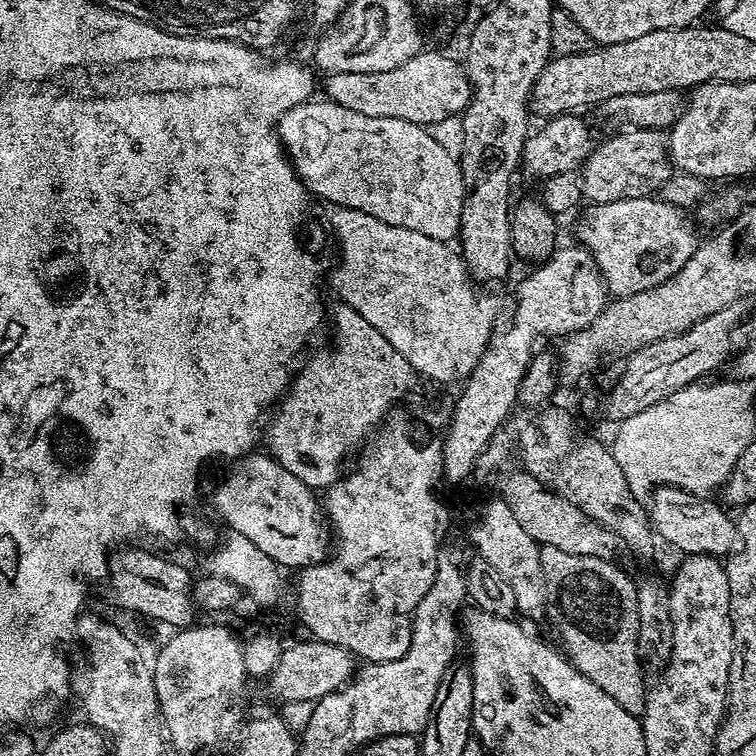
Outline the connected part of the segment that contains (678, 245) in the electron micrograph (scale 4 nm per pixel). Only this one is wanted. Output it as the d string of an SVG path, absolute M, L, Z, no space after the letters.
M643 196L605 204L589 203L587 207L579 213L577 241L594 258L604 286L613 297L638 294L665 283L682 270L697 248L696 228L688 217L691 215L665 200Z

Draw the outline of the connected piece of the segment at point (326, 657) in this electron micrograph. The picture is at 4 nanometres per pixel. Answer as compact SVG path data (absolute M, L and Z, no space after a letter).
M315 638L296 642L281 651L274 670L268 677L270 692L283 703L320 700L328 693L334 693L355 675L356 660L346 649L324 643Z

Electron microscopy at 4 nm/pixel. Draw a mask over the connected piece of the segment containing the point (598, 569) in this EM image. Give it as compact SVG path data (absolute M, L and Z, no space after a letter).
M549 544L543 545L540 549L541 562L544 564L544 569L547 572L547 578L550 581L551 587L554 589L554 602L556 598L556 632L560 635L560 640L564 643L564 648L562 647L563 655L568 657L568 660L572 665L576 667L577 670L583 674L586 678L590 678L590 682L594 682L594 686L598 686L602 690L606 690L606 694L610 694L610 698L614 698L614 702L618 702L618 706L622 706L622 710L626 710L634 717L640 718L644 715L644 703L648 697L646 691L646 679L644 680L644 672L640 669L640 664L642 665L642 657L640 655L640 643L638 642L638 634L640 633L640 623L638 622L638 598L636 597L636 580L633 577L628 577L622 569L619 568L619 563L613 562L611 560L603 560L602 558L594 558L593 556L583 556L582 554L566 554L566 550L557 550L555 546L550 546Z

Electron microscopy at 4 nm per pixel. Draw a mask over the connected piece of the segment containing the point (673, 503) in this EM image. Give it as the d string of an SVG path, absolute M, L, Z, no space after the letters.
M657 486L648 500L653 531L663 543L668 542L683 555L727 555L736 542L735 521L718 502L717 505L710 500L674 486Z

